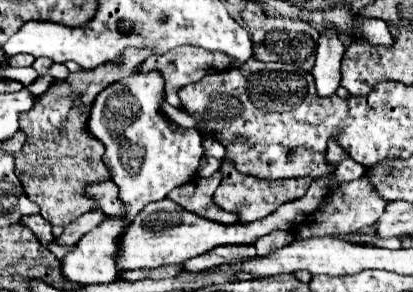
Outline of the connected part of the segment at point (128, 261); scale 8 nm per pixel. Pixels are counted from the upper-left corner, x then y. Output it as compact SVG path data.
M322 176L312 180L308 192L300 200L292 200L292 204L282 204L272 216L266 216L264 220L256 220L252 224L220 224L212 220L204 220L202 216L196 216L194 212L188 212L180 208L180 204L164 198L160 202L148 204L138 218L126 228L122 240L120 240L120 256L118 256L118 268L120 270L134 270L134 268L158 268L164 264L182 264L194 256L200 256L216 246L224 244L256 244L262 236L286 230L294 232L300 224L302 216L310 216L318 210L322 204L322 198L326 196L326 190L332 186L332 176Z

